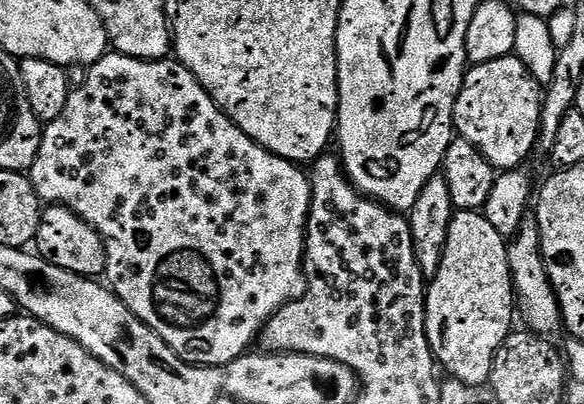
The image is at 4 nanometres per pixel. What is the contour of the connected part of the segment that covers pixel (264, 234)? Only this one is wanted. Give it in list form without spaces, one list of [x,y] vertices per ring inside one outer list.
[[[108,51],[103,54],[101,60],[95,62],[84,73],[87,74],[84,75],[83,82],[80,85],[78,82],[72,88],[71,94],[69,95],[69,103],[65,103],[65,111],[61,111],[61,115],[57,119],[53,119],[43,130],[43,138],[41,139],[41,147],[37,151],[37,159],[31,164],[29,170],[30,179],[33,187],[37,191],[39,200],[47,205],[63,205],[66,209],[72,209],[81,219],[85,219],[85,223],[89,223],[99,232],[101,239],[105,243],[105,251],[107,252],[105,281],[111,292],[117,294],[125,303],[125,307],[129,307],[129,311],[133,311],[133,315],[137,315],[137,319],[144,321],[182,361],[188,361],[191,365],[201,365],[204,367],[222,367],[228,365],[231,361],[235,361],[243,356],[244,353],[248,352],[256,344],[259,334],[263,331],[263,326],[267,324],[267,320],[282,305],[288,305],[291,301],[301,299],[301,295],[305,295],[307,280],[303,274],[303,252],[307,246],[307,216],[311,210],[311,178],[304,170],[303,173],[299,170],[302,168],[296,162],[286,161],[285,158],[278,157],[275,153],[270,153],[265,147],[261,147],[253,139],[249,139],[249,135],[242,133],[227,117],[227,114],[220,109],[219,104],[205,92],[198,79],[184,65],[179,64],[178,60],[142,61],[124,53]]]

